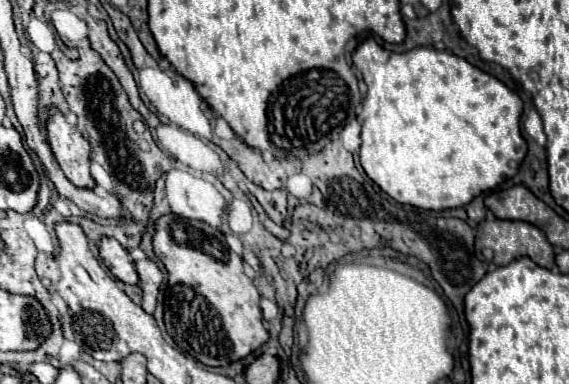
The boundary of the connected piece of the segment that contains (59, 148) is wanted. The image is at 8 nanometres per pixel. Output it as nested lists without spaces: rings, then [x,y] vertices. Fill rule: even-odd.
[[[49,106],[47,114],[49,114],[45,126],[47,142],[63,174],[75,186],[81,188],[95,186],[95,180],[89,174],[89,142],[73,124],[67,122],[67,118],[55,106]]]

